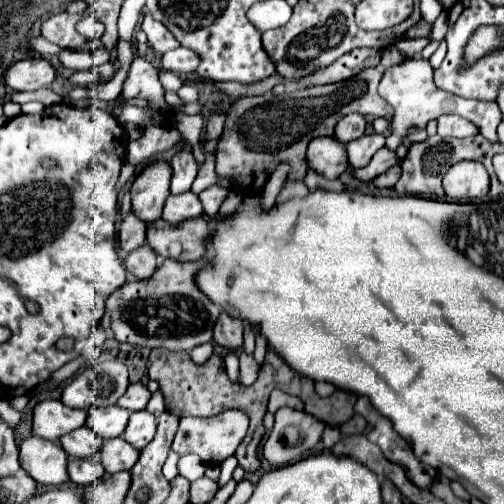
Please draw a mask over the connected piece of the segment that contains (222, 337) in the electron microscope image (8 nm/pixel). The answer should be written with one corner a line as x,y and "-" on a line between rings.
222,311
214,327
214,343
228,351
238,351
242,347
242,323

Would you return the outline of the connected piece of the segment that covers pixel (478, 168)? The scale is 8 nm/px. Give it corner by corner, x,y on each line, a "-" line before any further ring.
460,161
444,175
444,191
452,201
486,197
490,191
490,175
478,161

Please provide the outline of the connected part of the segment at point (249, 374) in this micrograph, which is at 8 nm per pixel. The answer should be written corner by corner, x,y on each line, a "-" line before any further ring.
240,353
240,383
242,385
252,385
258,377
258,369
260,365
254,361
252,355

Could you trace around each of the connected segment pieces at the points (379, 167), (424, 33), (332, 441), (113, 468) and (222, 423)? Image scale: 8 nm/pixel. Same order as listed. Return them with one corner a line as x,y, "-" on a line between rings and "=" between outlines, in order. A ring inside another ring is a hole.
382,147
366,167
354,169
354,175
362,181
372,181
372,177
388,171
392,165
398,165
398,155
394,151
390,151
388,147
=
420,19
404,37
432,37
432,23
428,23
428,21
424,21
424,19
=
328,425
328,427
324,429
324,437
322,437
322,439
324,439
324,447
326,447
328,451
332,451
332,447
340,441
340,431
338,431
338,427
330,427
330,425
=
106,439
100,449
100,463
104,465
106,473
118,473
118,471
130,471
138,461
138,449
132,447
126,439
=
228,409
228,411
224,411
216,417
208,417
208,419
184,417
184,419
180,419
180,427
174,437
172,451
178,455
188,455
188,453
198,455
206,465
216,467
224,459
234,455
236,447
246,437
246,431
248,431
248,417
244,415
244,411
238,411
238,409

